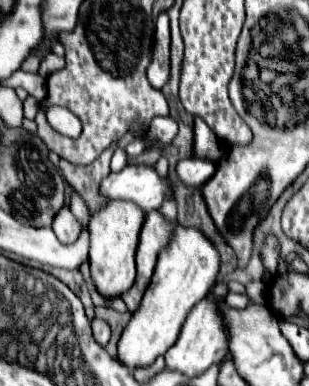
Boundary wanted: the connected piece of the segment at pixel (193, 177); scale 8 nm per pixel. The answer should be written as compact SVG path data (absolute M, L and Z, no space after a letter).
M190 158L190 160L182 160L178 162L178 178L188 184L188 186L202 186L206 184L214 172L216 172L216 166L214 162L206 160L206 158Z

